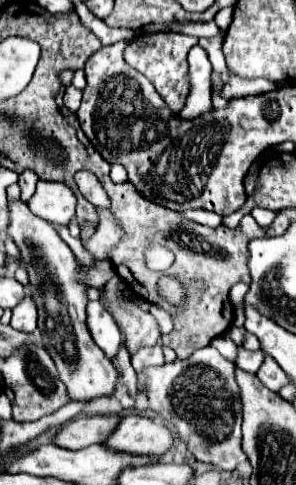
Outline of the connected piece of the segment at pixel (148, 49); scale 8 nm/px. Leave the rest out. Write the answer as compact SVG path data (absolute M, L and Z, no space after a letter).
M155 32L155 34L137 34L129 46L125 48L123 58L135 70L139 70L145 78L151 80L155 90L167 102L167 106L179 114L185 105L185 98L189 92L189 78L187 78L187 52L191 50L192 36L175 34L175 32Z

